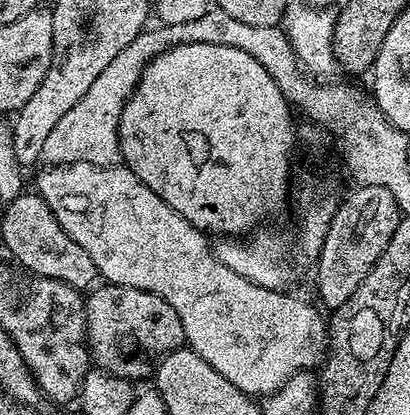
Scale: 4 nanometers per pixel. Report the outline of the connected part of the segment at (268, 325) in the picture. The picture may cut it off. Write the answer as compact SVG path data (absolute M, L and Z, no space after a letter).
M80 161L70 165L45 167L45 170L37 177L35 191L45 200L47 207L51 207L51 211L57 222L63 227L63 231L67 231L67 235L71 235L71 239L75 239L75 243L79 243L79 247L83 247L83 251L87 251L87 255L91 255L98 274L108 284L126 285L143 291L151 291L163 299L167 299L167 303L171 303L171 307L175 307L175 311L183 323L183 331L187 335L205 333L203 356L207 359L207 363L211 363L211 367L215 367L215 371L219 371L219 375L223 375L223 379L227 379L239 391L250 395L274 393L276 389L282 389L296 373L316 370L324 362L329 344L329 331L326 318L324 316L321 318L322 310L316 304L314 304L315 306L308 305L307 302L300 301L297 297L288 297L290 295L288 292L267 289L262 284L243 279L243 275L235 275L235 271L231 271L231 267L227 267L217 258L216 252L211 248L210 238L191 223L187 223L187 219L183 219L183 215L179 215L171 207L167 207L167 203L163 203L163 199L159 199L159 195L155 195L155 191L151 191L151 187L142 183L139 175L132 173L124 164L92 165L86 161Z

